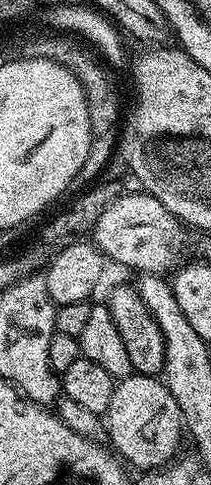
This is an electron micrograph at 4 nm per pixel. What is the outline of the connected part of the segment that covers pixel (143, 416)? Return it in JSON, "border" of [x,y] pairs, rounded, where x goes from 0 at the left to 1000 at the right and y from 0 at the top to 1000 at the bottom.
{"border":[[[635,769],[569,784],[540,796],[526,835],[488,862],[531,928],[573,922],[550,936],[616,965],[659,967],[678,955],[725,955],[758,967],[844,944],[839,920],[867,899],[858,845],[758,779]]]}

